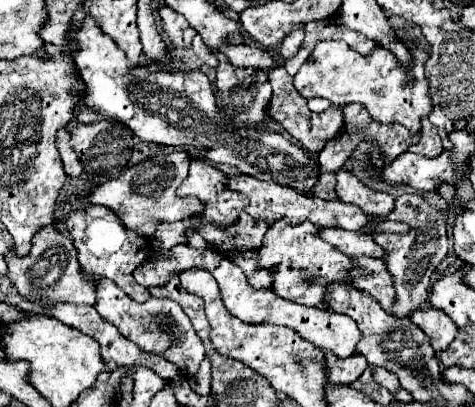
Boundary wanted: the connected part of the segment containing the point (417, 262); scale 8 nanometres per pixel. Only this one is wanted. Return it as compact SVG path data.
M403 194L395 200L393 212L385 214L385 216L377 216L377 220L405 222L411 228L409 232L391 234L391 232L369 232L369 228L361 228L361 234L371 236L389 254L389 258L385 262L389 266L389 272L395 278L395 290L397 290L397 302L395 302L393 312L391 312L393 316L409 316L413 310L421 308L425 304L425 300L429 298L433 270L447 256L447 248L449 248L447 216L445 214L449 216L449 210L435 210L419 194Z

